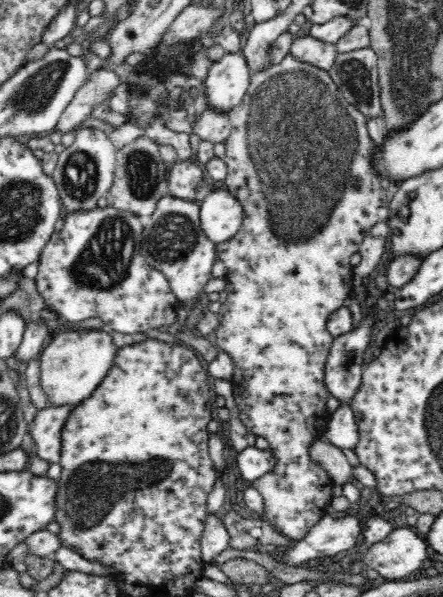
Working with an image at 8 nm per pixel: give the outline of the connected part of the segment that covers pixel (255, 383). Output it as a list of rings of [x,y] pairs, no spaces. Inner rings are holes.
[[[287,53],[280,63],[271,65],[264,71],[253,73],[249,80],[249,86],[243,100],[228,114],[232,129],[228,139],[224,142],[226,146],[226,155],[223,158],[228,166],[228,175],[224,180],[227,190],[231,195],[241,203],[245,218],[239,232],[233,235],[223,244],[216,245],[217,256],[224,262],[227,268],[227,299],[218,310],[221,326],[213,335],[213,342],[218,348],[221,348],[231,355],[235,371],[232,380],[233,395],[235,403],[239,409],[240,419],[247,427],[250,437],[263,436],[271,446],[271,452],[277,459],[277,466],[273,472],[269,472],[251,482],[251,484],[261,493],[264,500],[264,518],[270,521],[281,534],[294,541],[301,540],[312,526],[315,526],[329,510],[327,504],[329,500],[337,493],[335,482],[331,480],[329,473],[319,464],[315,464],[309,457],[309,444],[313,440],[323,437],[323,433],[328,428],[330,419],[329,411],[325,404],[329,400],[330,393],[324,384],[325,364],[330,348],[335,338],[329,334],[326,325],[329,316],[338,308],[343,306],[345,298],[349,297],[351,290],[354,288],[354,267],[351,265],[349,258],[359,252],[360,244],[364,234],[378,222],[386,221],[390,214],[390,192],[383,191],[381,188],[381,178],[371,169],[371,154],[373,154],[373,139],[369,136],[369,129],[365,128],[365,116],[357,108],[347,104],[339,94],[337,85],[334,84],[333,78],[327,71],[323,71],[313,65],[293,59],[291,53]],[[354,176],[360,186],[358,189],[351,187],[350,180]]]

